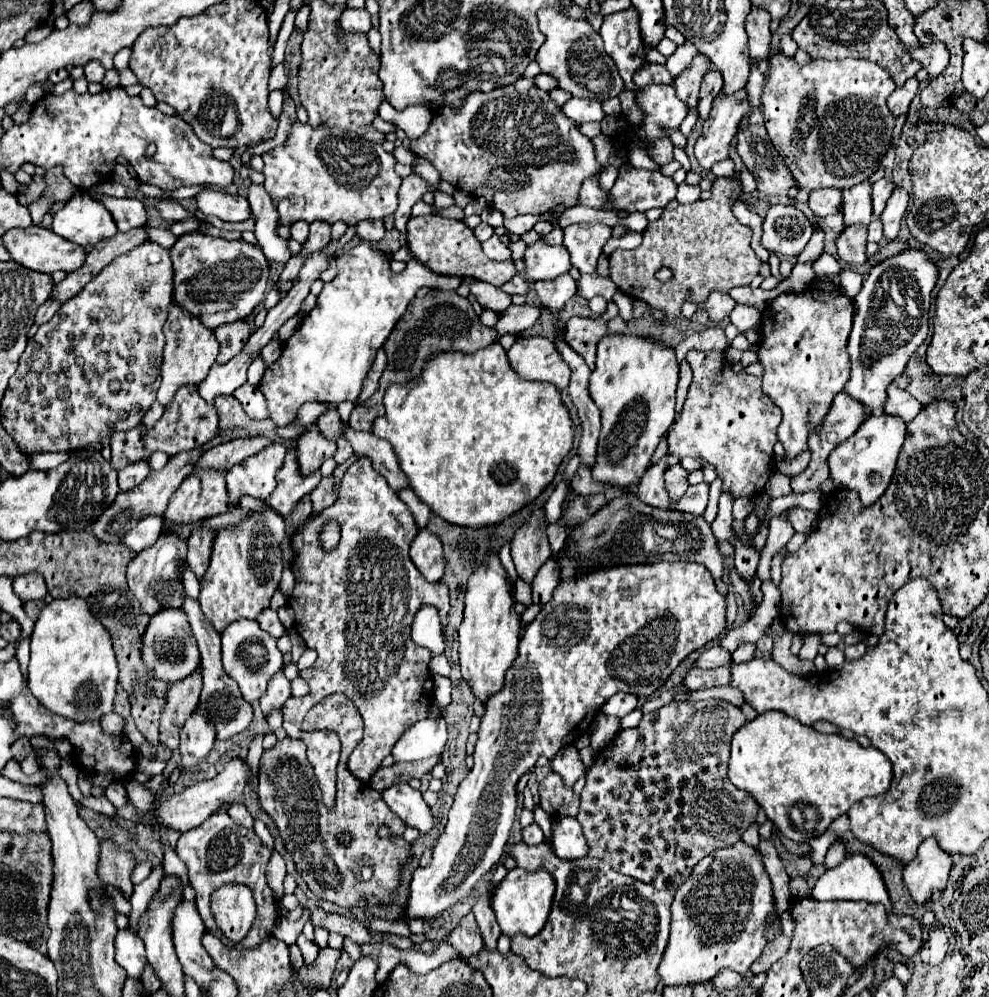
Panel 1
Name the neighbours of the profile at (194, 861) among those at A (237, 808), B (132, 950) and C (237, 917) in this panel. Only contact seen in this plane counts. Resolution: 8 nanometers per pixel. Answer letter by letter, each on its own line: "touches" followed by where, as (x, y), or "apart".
A: touches (235, 820)
B: apart
C: touches (214, 915)

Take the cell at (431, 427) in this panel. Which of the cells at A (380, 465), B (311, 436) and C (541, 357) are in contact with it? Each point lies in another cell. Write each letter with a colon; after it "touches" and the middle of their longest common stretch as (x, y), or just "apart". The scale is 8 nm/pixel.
A: touches (396, 455)
B: apart
C: touches (530, 380)

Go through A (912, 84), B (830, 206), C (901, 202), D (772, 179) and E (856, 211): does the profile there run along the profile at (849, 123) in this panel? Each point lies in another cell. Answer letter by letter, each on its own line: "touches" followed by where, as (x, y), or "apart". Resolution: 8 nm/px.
A: touches (888, 105)
B: touches (827, 187)
C: apart
D: touches (780, 155)
E: touches (855, 184)

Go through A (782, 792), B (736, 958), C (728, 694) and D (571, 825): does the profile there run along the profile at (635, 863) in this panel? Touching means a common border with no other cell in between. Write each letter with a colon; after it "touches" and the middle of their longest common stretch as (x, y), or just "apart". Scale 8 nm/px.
A: touches (727, 770)
B: touches (702, 858)
C: touches (724, 700)
D: touches (583, 833)

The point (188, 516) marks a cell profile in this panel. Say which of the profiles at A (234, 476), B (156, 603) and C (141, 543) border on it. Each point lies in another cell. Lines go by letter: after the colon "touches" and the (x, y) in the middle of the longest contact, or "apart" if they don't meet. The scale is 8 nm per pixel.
A: touches (226, 491)
B: touches (168, 534)
C: touches (162, 524)

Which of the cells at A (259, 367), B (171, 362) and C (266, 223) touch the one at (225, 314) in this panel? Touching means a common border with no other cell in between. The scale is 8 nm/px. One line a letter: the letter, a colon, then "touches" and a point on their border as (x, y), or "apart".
A: apart
B: touches (193, 314)
C: touches (263, 253)

